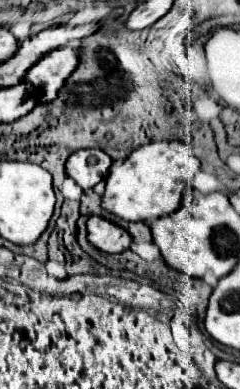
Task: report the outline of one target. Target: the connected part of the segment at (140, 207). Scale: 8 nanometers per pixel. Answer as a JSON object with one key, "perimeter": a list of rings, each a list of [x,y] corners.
{"perimeter":[[[161,141],[149,143],[135,149],[123,165],[111,167],[105,177],[105,193],[101,197],[101,207],[125,221],[147,221],[165,217],[179,209],[183,189],[193,181],[199,171],[199,159],[193,149],[183,141]]]}

